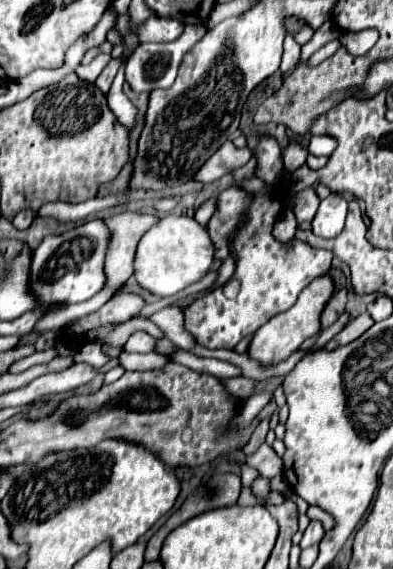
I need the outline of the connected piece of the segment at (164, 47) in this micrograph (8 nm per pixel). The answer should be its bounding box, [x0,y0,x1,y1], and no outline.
[126,26,206,92]

